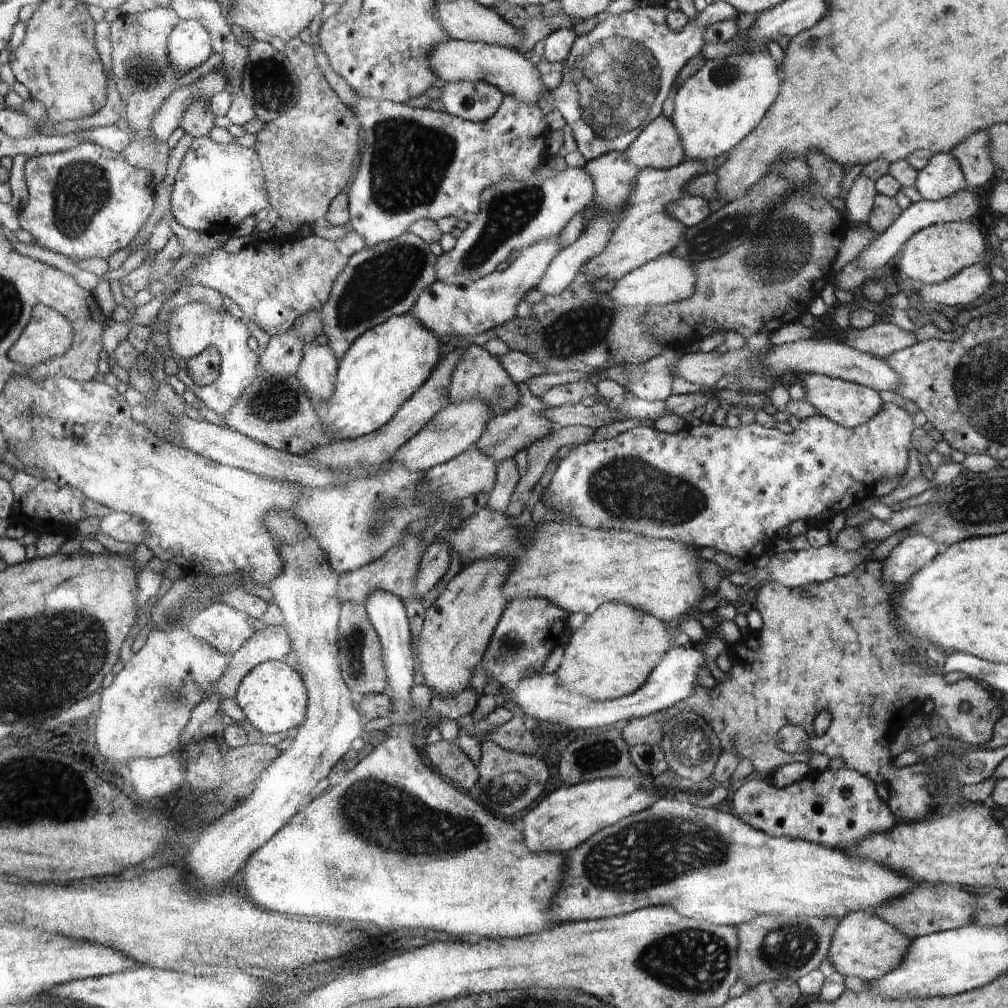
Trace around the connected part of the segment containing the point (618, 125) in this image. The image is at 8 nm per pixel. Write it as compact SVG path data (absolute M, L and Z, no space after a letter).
M714 1L707 4L696 18L688 21L680 32L676 32L664 22L666 9L665 4L664 8L652 8L650 4L648 8L637 7L624 14L609 14L585 36L577 35L570 54L563 60L565 69L562 84L551 92L549 99L572 129L577 150L587 161L594 161L612 152L626 152L646 126L660 114L662 102L666 100L670 88L673 88L672 82L682 66L703 50L706 28L724 19L732 20L740 13L729 2Z

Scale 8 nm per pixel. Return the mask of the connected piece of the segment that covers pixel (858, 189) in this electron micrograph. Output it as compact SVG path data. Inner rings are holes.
M859 174L848 190L846 208L850 214L850 225L864 226L874 208L876 198L875 182Z

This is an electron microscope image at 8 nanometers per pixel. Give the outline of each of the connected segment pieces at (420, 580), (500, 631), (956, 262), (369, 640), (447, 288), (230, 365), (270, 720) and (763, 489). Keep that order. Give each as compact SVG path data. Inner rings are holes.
M436 540L427 545L419 568L419 577L416 578L416 598L422 600L440 582L448 570L450 558L446 540Z
M518 598L509 601L503 617L491 637L487 657L484 658L489 678L496 678L505 686L505 692L514 690L520 679L542 672L548 656L562 644L568 626L566 610L554 606L546 598Z
M970 221L940 223L913 234L901 248L902 256L897 262L899 270L909 278L920 280L922 286L940 284L955 277L962 269L976 265L984 258L982 232Z
M343 602L338 627L339 667L344 682L359 698L370 693L387 692L386 668L382 660L382 648L365 604Z
M559 236L550 240L538 240L536 244L524 248L519 256L512 260L508 268L503 271L494 271L470 286L452 286L438 280L427 286L418 295L411 314L436 336L465 336L482 334L488 330L502 326L506 322L518 317L516 304L532 289L538 286L540 278L551 262L560 252Z
M194 302L176 310L172 316L172 324L170 324L170 342L179 358L186 358L186 360L196 358L212 346L216 346L222 353L223 366L220 378L214 384L205 387L195 382L190 384L188 390L194 390L201 404L224 417L230 414L230 410L243 397L244 389L252 384L257 373L259 355L258 351L250 350L246 346L246 340L250 338L250 334L244 324L245 320L236 309L222 311L208 303Z
M268 661L255 666L246 676L237 696L240 706L244 709L244 716L250 724L264 734L278 734L302 725L307 718L308 696L307 687L299 671L295 671L286 661Z
M888 402L880 410L876 417L872 417L870 421L863 425L854 427L840 426L839 423L832 422L824 415L812 415L806 420L802 420L797 428L790 433L782 432L777 428L768 428L760 423L752 423L749 425L740 424L736 428L721 427L713 424L702 423L700 426L690 427L686 425L675 433L666 433L658 430L656 427L636 427L627 430L624 433L610 440L602 440L599 442L591 441L588 444L581 444L570 448L570 452L561 459L555 471L555 475L550 480L550 484L545 488L546 492L542 493L541 500L548 507L560 512L564 516L564 520L575 522L586 528L604 528L604 530L622 530L634 532L634 534L642 534L650 538L674 540L674 542L686 542L686 544L694 544L696 548L716 548L724 554L730 554L732 558L740 558L743 561L756 561L762 556L768 556L768 552L774 551L774 540L779 538L778 530L792 524L794 520L808 520L818 516L820 512L824 512L826 508L830 508L832 504L840 504L848 500L848 496L852 494L852 504L860 504L867 498L867 488L874 486L874 482L878 482L884 472L886 472L886 480L895 479L894 476L902 475L906 472L906 464L909 461L908 451L911 449L912 433L915 432L913 418L908 416L908 412L898 405Z

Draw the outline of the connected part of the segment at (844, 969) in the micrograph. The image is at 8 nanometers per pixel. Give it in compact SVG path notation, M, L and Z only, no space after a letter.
M854 911L839 920L827 958L834 964L836 971L845 977L858 976L862 980L873 981L896 970L904 962L910 946L912 938L902 934L896 926L884 922L884 918L873 911Z

